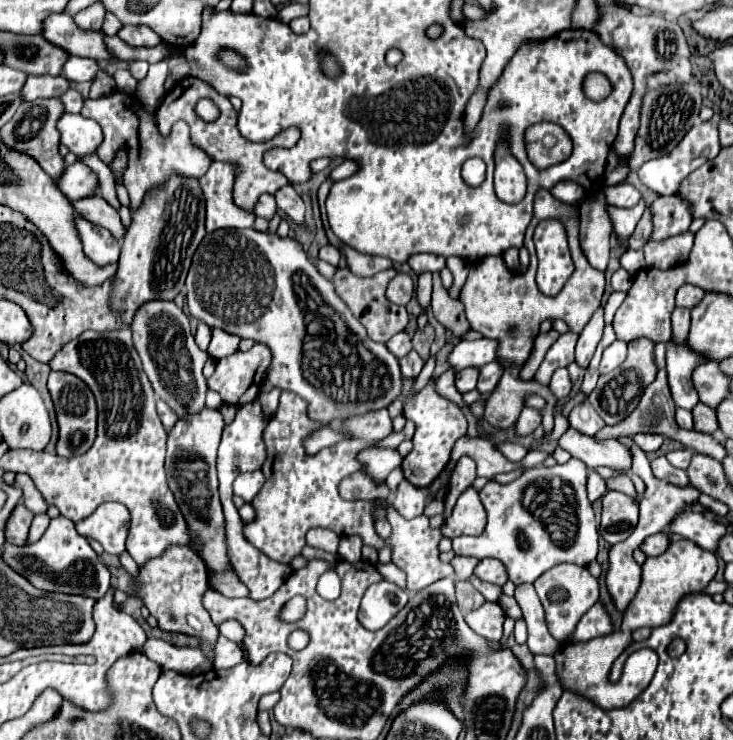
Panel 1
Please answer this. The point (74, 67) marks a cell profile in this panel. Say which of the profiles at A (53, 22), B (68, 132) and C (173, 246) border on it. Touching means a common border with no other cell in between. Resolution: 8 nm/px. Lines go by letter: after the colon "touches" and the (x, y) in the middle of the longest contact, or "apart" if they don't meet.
A: touches (84, 56)
B: apart
C: apart

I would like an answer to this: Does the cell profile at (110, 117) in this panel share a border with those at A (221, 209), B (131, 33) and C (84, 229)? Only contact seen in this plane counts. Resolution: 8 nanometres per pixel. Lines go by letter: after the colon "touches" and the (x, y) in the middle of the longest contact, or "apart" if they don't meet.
A: touches (207, 170)
B: apart
C: apart

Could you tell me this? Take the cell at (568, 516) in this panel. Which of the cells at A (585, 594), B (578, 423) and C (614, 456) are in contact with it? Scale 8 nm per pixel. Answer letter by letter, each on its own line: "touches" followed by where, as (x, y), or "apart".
A: touches (557, 564)
B: apart
C: touches (582, 462)

